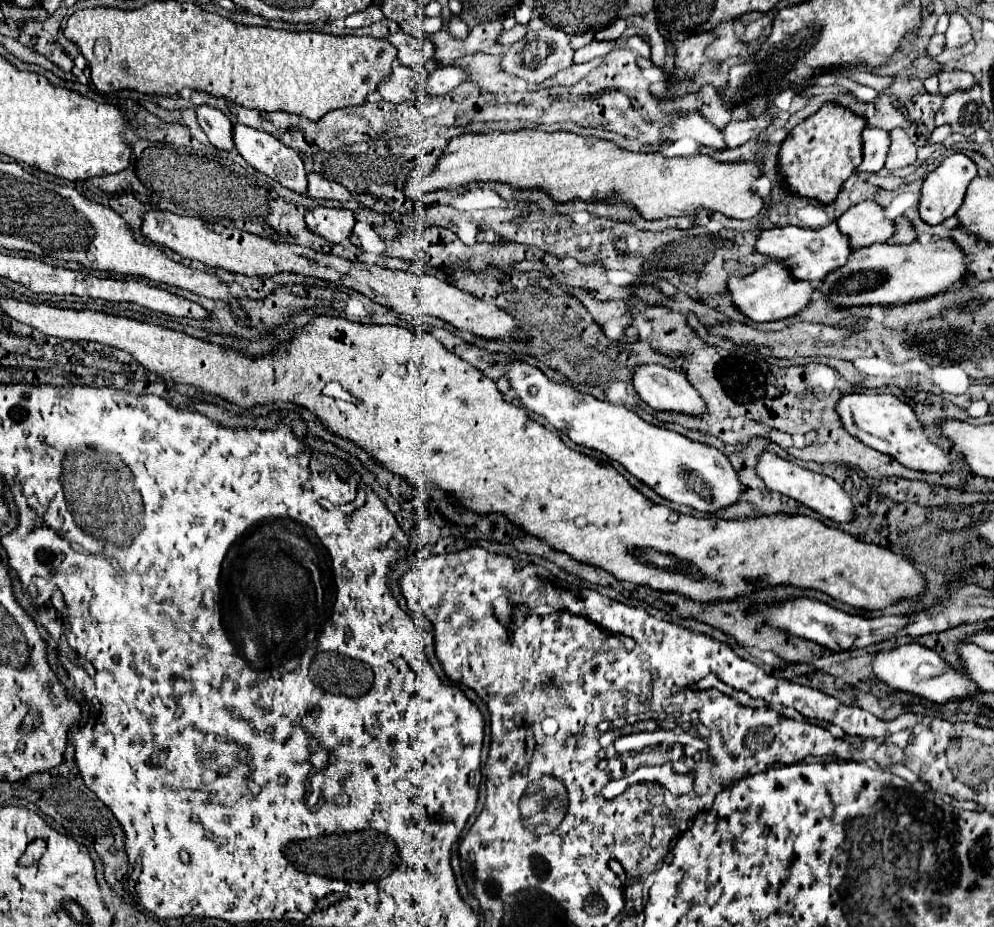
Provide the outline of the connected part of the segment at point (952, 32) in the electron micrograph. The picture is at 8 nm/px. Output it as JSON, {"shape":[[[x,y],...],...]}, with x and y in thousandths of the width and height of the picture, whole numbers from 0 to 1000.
{"shape":[[[964,14],[956,16],[956,27],[954,27],[954,33],[950,36],[950,40],[952,40],[952,51],[954,53],[968,51],[968,49],[972,49],[974,44],[980,42],[976,25],[968,16],[964,16]]]}

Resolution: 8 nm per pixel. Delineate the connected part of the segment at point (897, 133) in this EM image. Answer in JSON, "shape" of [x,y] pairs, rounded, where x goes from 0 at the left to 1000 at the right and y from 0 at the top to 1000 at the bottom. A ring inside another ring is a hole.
{"shape":[[[897,139],[895,141],[895,163],[891,169],[891,182],[899,184],[911,178],[918,178],[922,174],[922,156],[915,152],[909,139]]]}

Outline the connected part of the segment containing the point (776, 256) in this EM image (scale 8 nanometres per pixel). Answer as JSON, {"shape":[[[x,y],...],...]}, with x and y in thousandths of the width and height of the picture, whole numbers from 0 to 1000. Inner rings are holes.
{"shape":[[[835,241],[825,247],[809,247],[809,245],[787,245],[787,247],[775,247],[767,249],[761,258],[761,271],[771,275],[777,282],[785,282],[789,288],[793,288],[795,299],[801,303],[813,303],[823,305],[829,301],[831,294],[841,290],[843,286],[849,286],[849,282],[855,275],[855,264],[849,251]]]}

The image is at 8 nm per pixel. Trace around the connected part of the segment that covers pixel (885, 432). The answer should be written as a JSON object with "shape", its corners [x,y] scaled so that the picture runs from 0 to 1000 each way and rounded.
{"shape":[[[857,424],[857,426],[849,426],[843,433],[841,443],[847,452],[847,458],[853,463],[853,467],[863,471],[867,478],[875,480],[877,484],[899,493],[909,504],[930,508],[930,510],[946,510],[946,512],[958,508],[954,489],[950,489],[950,484],[934,471],[920,441],[913,435],[905,433],[903,428]]]}

